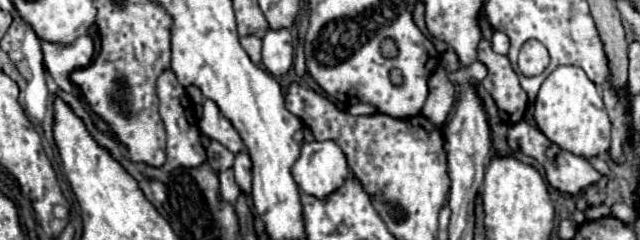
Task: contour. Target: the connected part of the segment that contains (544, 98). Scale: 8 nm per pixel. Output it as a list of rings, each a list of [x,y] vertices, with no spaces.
[[[558,66],[540,86],[534,102],[536,126],[558,146],[576,156],[598,156],[610,148],[610,118],[596,84],[576,66]]]

